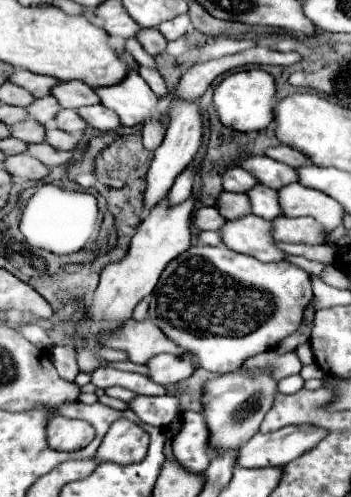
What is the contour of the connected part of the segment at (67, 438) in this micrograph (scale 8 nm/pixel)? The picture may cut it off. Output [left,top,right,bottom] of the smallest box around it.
[47,417,95,451]

